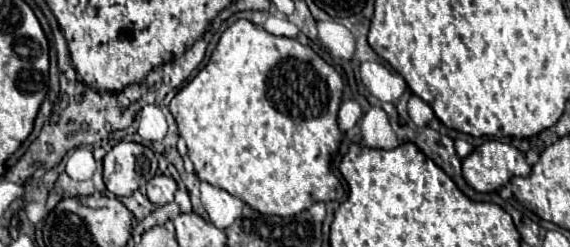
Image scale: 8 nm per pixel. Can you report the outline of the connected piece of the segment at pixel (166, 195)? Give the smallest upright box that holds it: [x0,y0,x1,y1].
[147,173,177,205]

